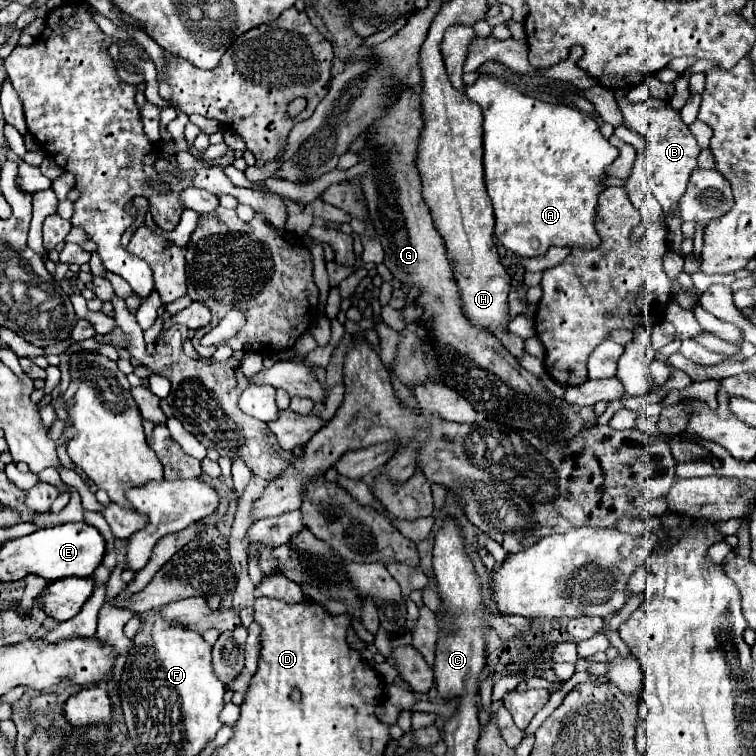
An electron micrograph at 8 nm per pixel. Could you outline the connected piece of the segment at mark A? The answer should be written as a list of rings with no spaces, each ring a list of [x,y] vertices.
[[[480,76],[472,86],[466,86],[466,96],[476,102],[482,108],[484,118],[484,138],[486,138],[486,160],[484,160],[484,182],[486,182],[486,190],[488,196],[492,200],[494,206],[494,218],[496,218],[496,238],[500,240],[500,244],[504,244],[508,250],[512,250],[514,254],[522,256],[522,258],[532,258],[532,256],[540,256],[544,254],[550,246],[568,246],[568,248],[598,248],[600,246],[600,236],[596,232],[596,210],[598,210],[598,196],[600,192],[606,188],[602,182],[608,178],[606,168],[616,160],[618,150],[600,134],[598,124],[592,116],[586,116],[582,112],[578,112],[576,108],[570,108],[566,104],[550,104],[532,96],[524,96],[518,88],[514,88],[512,84],[508,84],[506,80],[494,78],[494,76]]]

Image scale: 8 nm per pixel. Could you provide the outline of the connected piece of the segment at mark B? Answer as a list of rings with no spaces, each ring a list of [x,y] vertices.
[[[624,96],[616,100],[620,112],[624,114],[626,128],[642,134],[646,138],[646,154],[644,154],[644,180],[650,186],[650,192],[660,202],[664,212],[670,212],[678,206],[680,196],[686,192],[688,178],[696,168],[696,156],[700,154],[696,138],[690,134],[688,126],[680,120],[680,112],[672,110],[666,100],[648,98],[646,102],[632,104]]]

